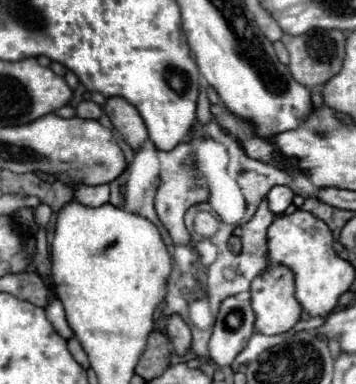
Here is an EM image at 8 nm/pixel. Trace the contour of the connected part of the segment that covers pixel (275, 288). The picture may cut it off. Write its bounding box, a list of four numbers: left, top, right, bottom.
[251,265,301,335]

